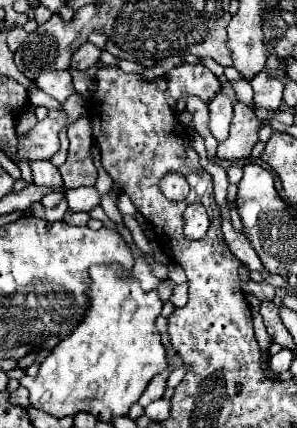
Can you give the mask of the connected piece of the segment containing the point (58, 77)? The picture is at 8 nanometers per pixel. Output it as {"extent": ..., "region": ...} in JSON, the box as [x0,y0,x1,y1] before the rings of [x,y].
{"extent":[35,70,75,104],"region":[[[51,70],[51,72],[43,72],[39,74],[39,78],[35,80],[37,86],[49,94],[51,98],[59,100],[61,104],[75,92],[73,88],[73,80],[71,74],[67,70]]]}

